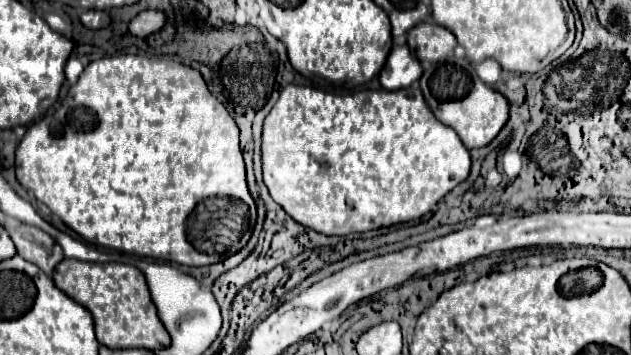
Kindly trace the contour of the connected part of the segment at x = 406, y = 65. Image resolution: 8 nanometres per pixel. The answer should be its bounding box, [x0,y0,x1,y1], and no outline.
[379,45,423,91]

